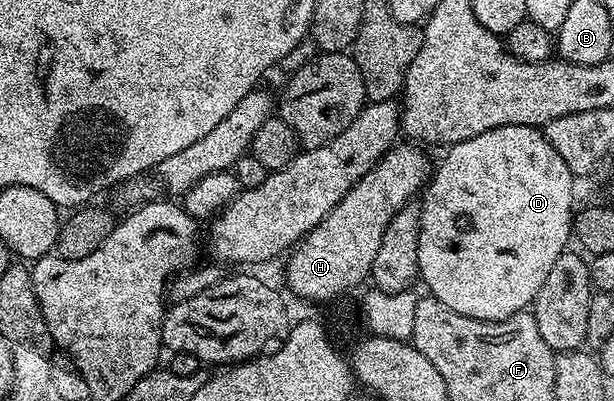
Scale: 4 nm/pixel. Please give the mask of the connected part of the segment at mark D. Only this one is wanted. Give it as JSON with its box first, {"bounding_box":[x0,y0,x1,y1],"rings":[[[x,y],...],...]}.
{"bounding_box":[418,126,574,320],"rings":[[[502,126],[494,130],[486,130],[474,138],[470,138],[461,144],[451,145],[447,149],[441,164],[435,165],[434,171],[423,189],[422,203],[420,204],[420,234],[418,238],[418,266],[420,267],[419,279],[424,280],[427,291],[438,302],[450,306],[458,314],[466,318],[475,320],[505,320],[514,314],[525,311],[536,299],[538,290],[542,290],[542,282],[546,282],[546,277],[550,274],[554,262],[569,247],[570,237],[574,232],[574,207],[572,208],[572,183],[574,177],[570,166],[562,162],[558,150],[550,146],[550,142],[545,138],[543,131],[530,126]]]}

